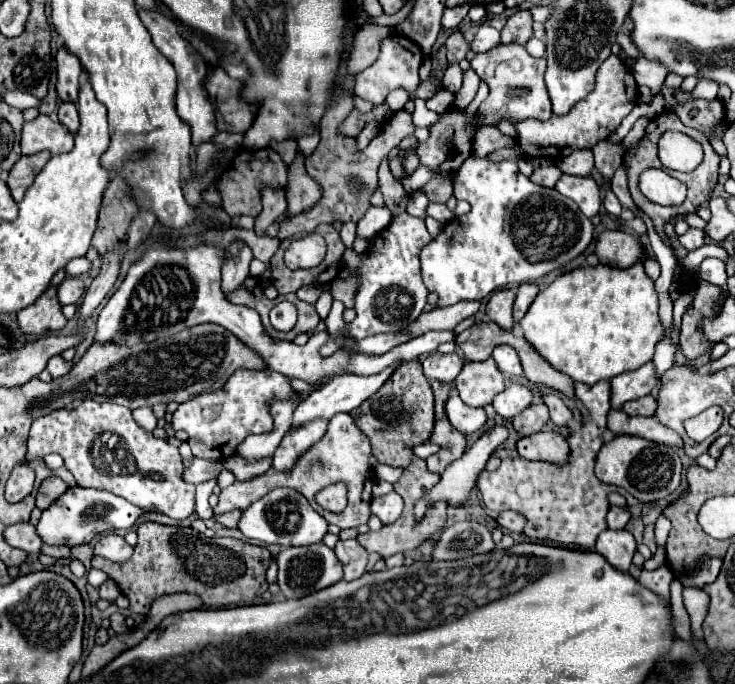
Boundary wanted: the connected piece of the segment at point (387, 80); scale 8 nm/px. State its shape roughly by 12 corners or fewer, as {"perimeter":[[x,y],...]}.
{"perimeter":[[405,36],[385,38],[377,62],[357,76],[355,94],[383,104],[421,84],[423,52]]}

